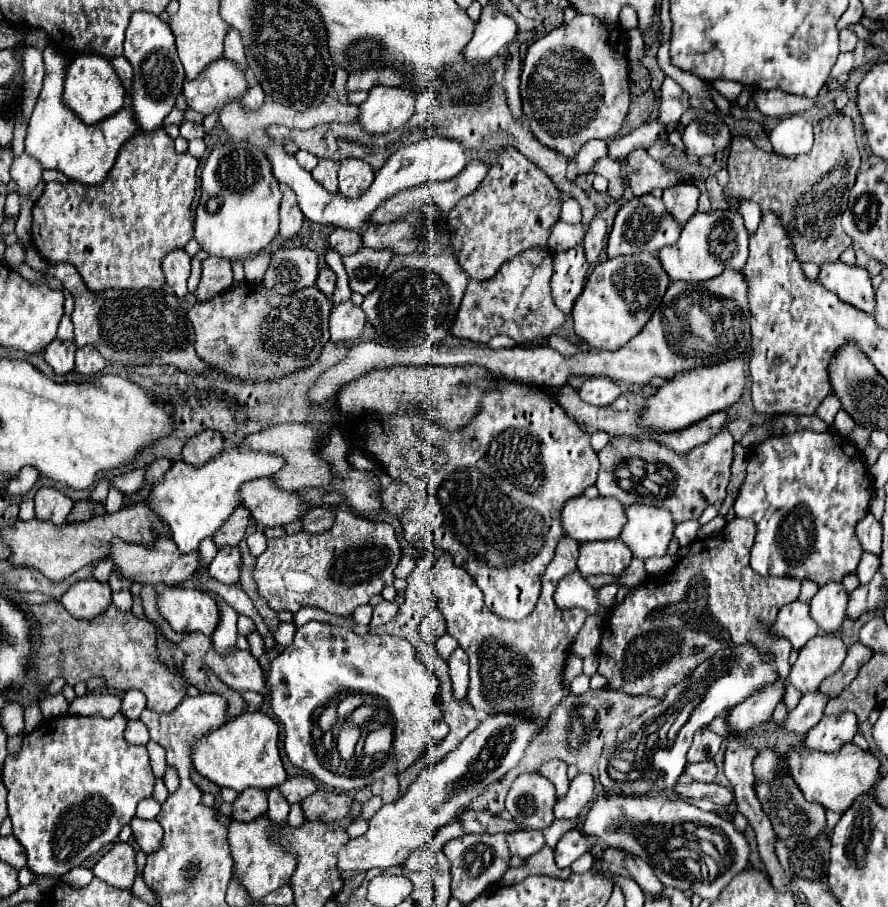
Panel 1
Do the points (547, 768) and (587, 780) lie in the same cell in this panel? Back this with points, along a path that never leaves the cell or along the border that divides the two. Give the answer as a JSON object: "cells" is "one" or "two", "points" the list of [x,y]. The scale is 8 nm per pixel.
{"cells":"two","points":[[558,800],[560,798],[563,798],[567,794],[567,791],[569,790],[570,780]]}

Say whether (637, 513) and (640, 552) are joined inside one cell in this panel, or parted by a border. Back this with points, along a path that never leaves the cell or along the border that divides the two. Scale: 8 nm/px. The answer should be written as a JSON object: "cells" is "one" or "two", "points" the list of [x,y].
{"cells":"one","points":[[639,533]]}

